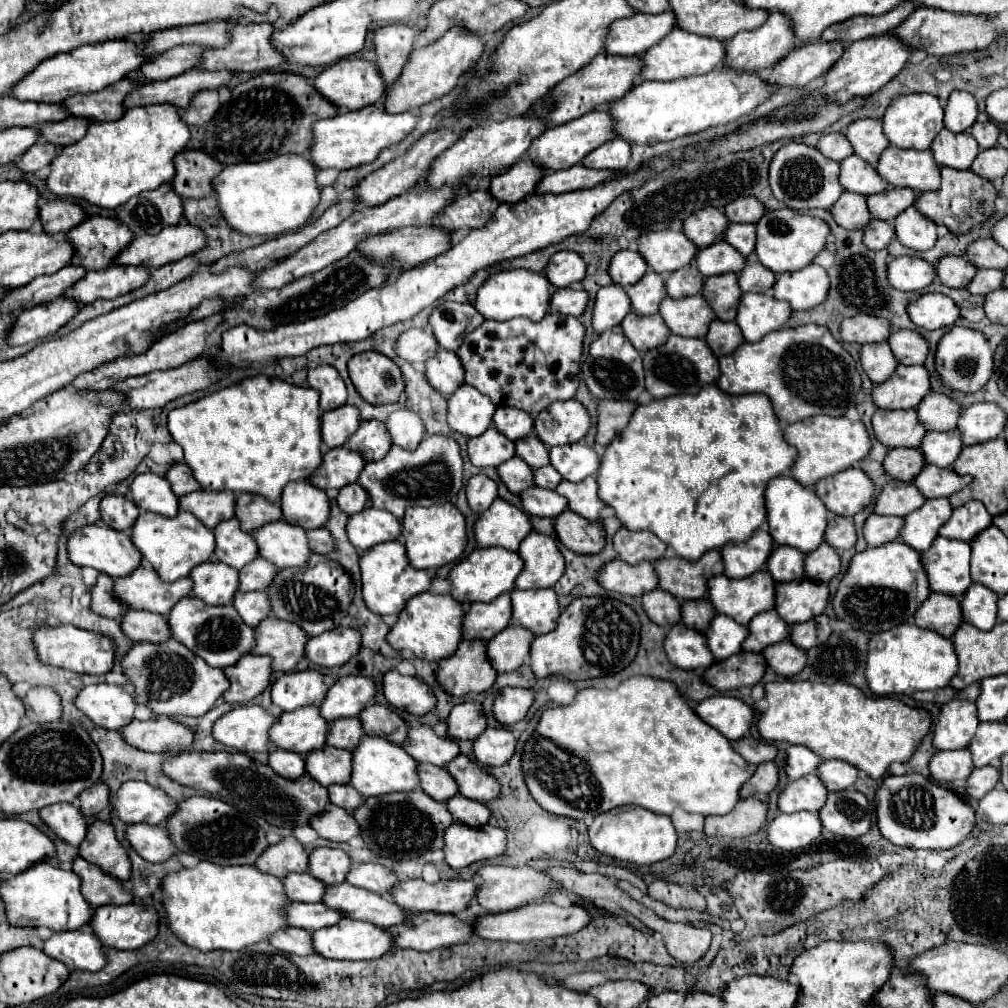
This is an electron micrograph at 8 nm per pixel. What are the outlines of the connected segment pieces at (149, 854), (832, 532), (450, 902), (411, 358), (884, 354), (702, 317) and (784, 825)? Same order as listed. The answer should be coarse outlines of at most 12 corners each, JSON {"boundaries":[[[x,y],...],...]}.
{"boundaries":[[[134,823],[126,839],[146,861],[174,855],[166,827]],[[832,517],[826,543],[838,551],[856,545],[852,517]],[[424,879],[396,883],[392,897],[408,911],[460,913],[478,883]],[[408,329],[396,341],[398,357],[422,367],[440,349],[428,329]],[[886,341],[864,345],[864,371],[874,383],[890,379],[898,361]],[[702,295],[666,297],[660,315],[670,333],[706,337],[716,313]],[[808,811],[780,813],[768,825],[768,841],[798,851],[822,833]]]}

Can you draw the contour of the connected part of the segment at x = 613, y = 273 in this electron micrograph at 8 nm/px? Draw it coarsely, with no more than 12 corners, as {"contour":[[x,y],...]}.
{"contour":[[618,251],[610,263],[614,283],[642,279],[648,263],[638,251]]}

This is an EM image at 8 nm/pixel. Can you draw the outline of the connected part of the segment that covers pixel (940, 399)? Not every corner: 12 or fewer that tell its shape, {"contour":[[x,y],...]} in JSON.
{"contour":[[930,393],[916,411],[928,431],[956,429],[962,407]]}

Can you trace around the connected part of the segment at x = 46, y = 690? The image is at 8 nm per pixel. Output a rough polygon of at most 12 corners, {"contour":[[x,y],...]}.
{"contour":[[34,687],[24,697],[26,715],[36,723],[62,717],[60,695]]}

